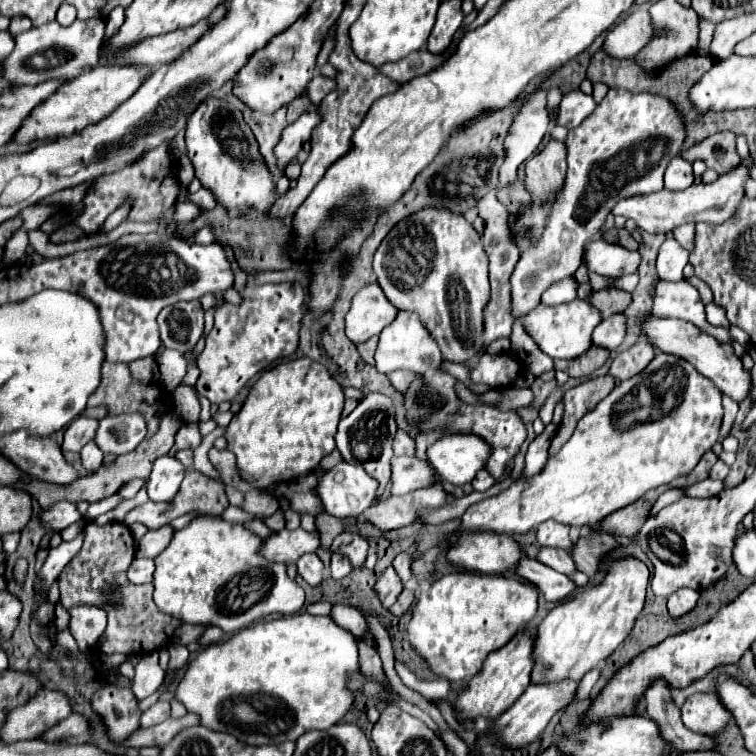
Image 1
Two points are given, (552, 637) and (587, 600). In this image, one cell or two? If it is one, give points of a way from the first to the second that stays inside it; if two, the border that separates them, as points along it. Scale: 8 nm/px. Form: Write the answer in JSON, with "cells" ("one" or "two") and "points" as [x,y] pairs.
{"cells":"one","points":[[553,638]]}

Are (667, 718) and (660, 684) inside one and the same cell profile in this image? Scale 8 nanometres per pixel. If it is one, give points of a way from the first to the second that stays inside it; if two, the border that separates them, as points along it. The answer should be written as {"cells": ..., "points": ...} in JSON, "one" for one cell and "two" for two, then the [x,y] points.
{"cells":"one","points":[[660,715]]}

